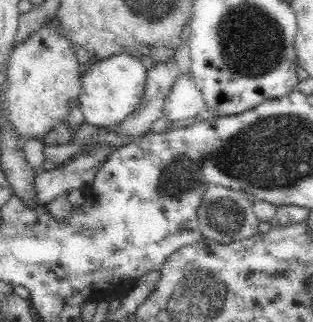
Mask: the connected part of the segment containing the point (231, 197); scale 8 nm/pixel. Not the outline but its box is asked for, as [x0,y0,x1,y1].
[196,184,259,244]

